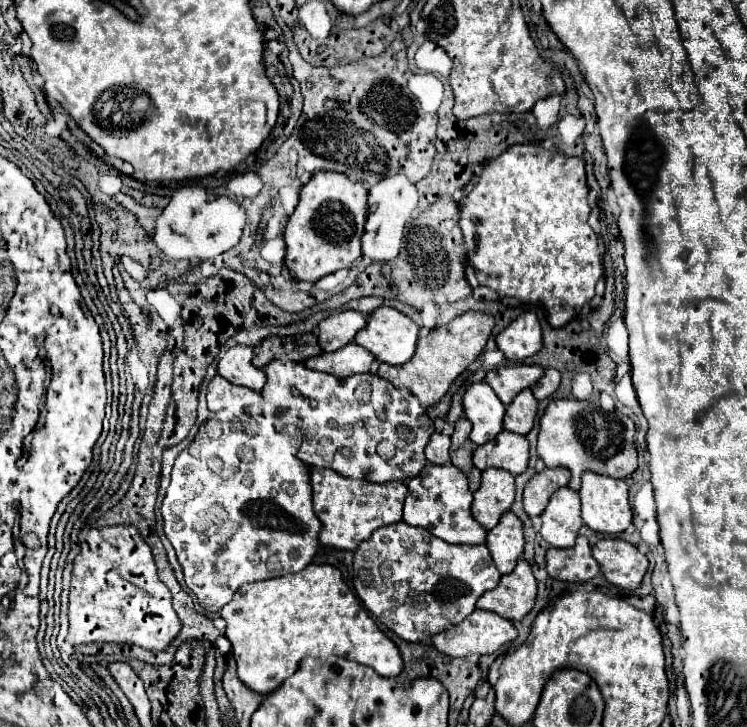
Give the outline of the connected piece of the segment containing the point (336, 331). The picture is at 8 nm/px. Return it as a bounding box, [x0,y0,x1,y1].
[318,310,366,352]

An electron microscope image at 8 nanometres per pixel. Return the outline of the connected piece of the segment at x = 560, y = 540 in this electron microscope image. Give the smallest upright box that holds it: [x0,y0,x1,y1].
[540,488,582,548]

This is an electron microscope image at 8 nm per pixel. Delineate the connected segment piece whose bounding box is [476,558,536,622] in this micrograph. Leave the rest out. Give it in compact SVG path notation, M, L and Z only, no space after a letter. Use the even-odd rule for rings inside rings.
M520 558L516 568L510 574L504 574L494 590L484 592L478 598L476 608L496 612L510 622L516 622L532 610L534 600L536 580L530 570L530 564L524 558Z

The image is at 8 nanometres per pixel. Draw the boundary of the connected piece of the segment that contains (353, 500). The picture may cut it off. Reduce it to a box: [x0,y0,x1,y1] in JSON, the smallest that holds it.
[312,468,408,550]

